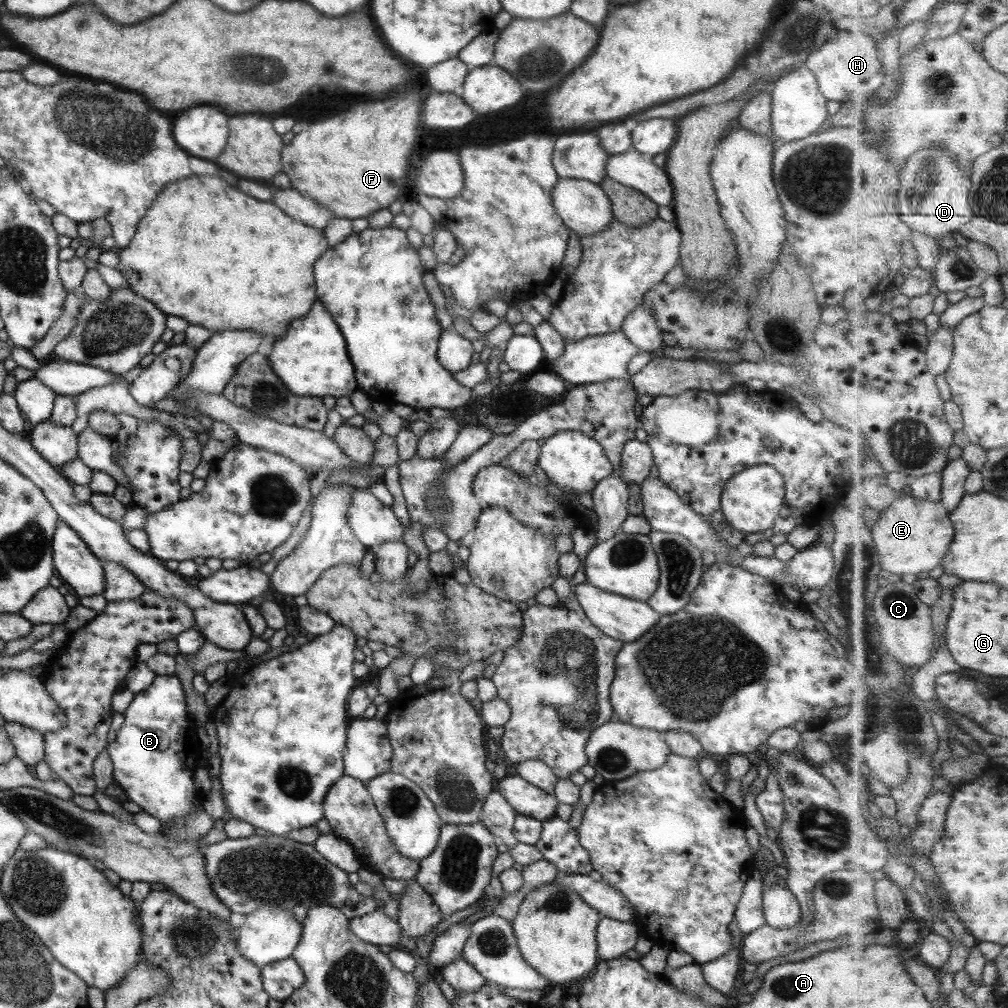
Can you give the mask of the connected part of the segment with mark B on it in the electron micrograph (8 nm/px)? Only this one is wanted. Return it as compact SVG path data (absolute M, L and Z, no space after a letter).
M155 676L150 686L133 696L123 712L123 719L125 721L115 733L115 739L105 747L112 764L113 784L124 791L126 800L138 804L161 825L186 825L186 816L197 809L197 798L202 797L193 786L193 772L206 755L195 736L197 727L187 713L180 681L176 676Z

